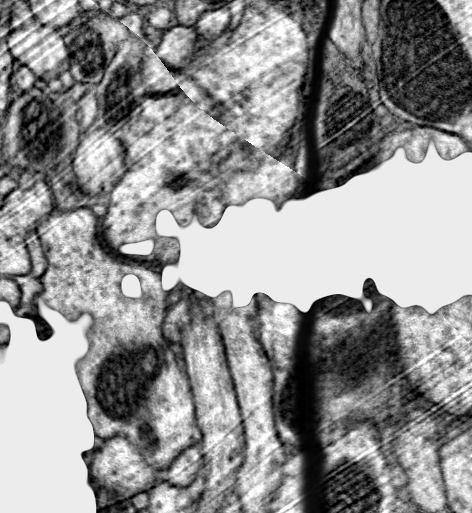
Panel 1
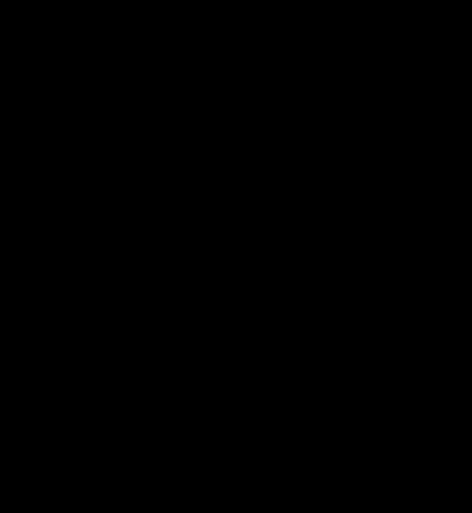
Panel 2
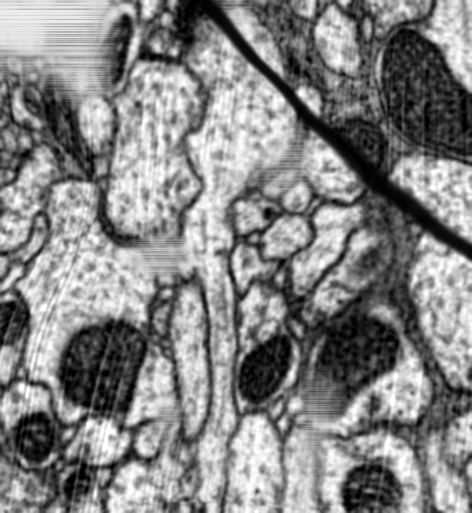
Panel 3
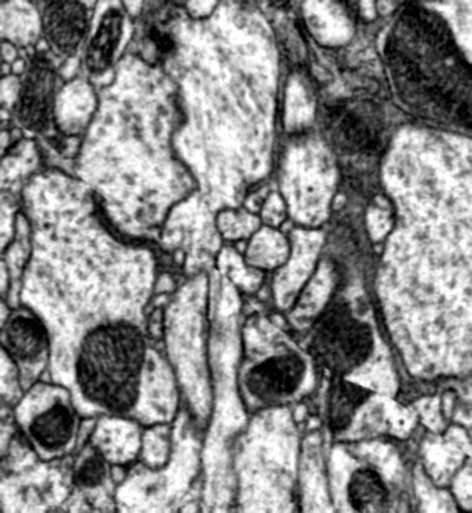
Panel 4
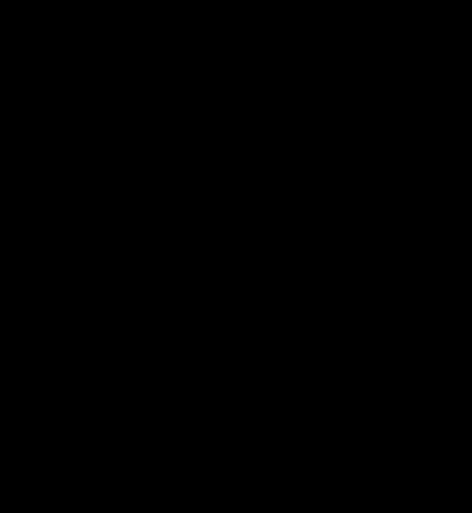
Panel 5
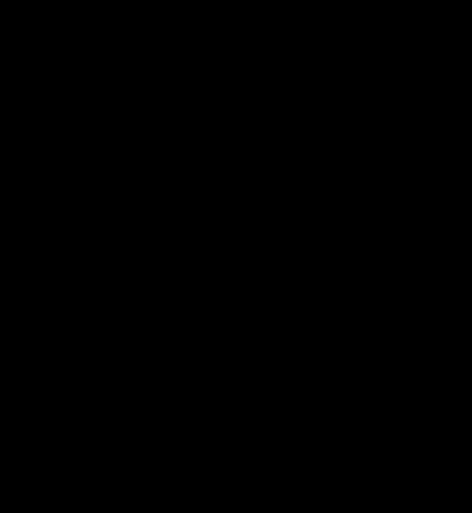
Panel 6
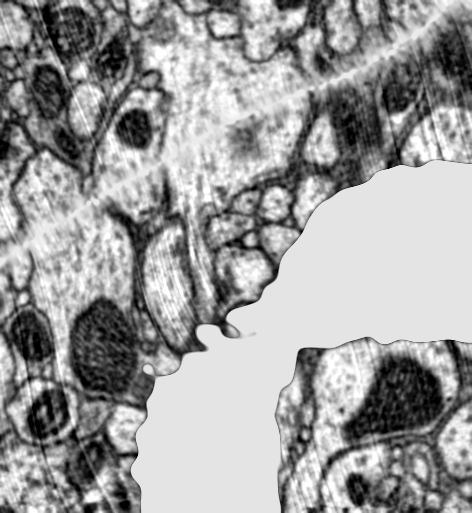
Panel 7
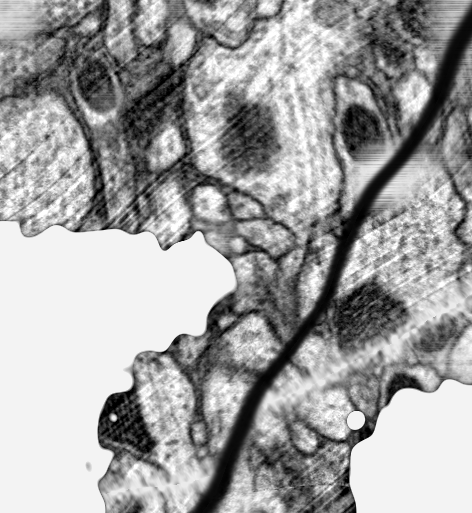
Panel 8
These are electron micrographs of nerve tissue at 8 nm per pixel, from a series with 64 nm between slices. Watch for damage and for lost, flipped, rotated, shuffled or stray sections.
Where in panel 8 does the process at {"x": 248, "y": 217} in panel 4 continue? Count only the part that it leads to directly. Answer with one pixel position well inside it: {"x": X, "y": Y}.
{"x": 271, "y": 238}

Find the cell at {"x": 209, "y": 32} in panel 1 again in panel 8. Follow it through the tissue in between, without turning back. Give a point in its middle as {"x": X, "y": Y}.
{"x": 268, "y": 2}

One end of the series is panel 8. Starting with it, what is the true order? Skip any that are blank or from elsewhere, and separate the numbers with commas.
8, 7, 4, 3, 1

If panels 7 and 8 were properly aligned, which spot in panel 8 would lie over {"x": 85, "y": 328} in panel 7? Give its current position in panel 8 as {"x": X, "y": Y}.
{"x": 392, "y": 317}

